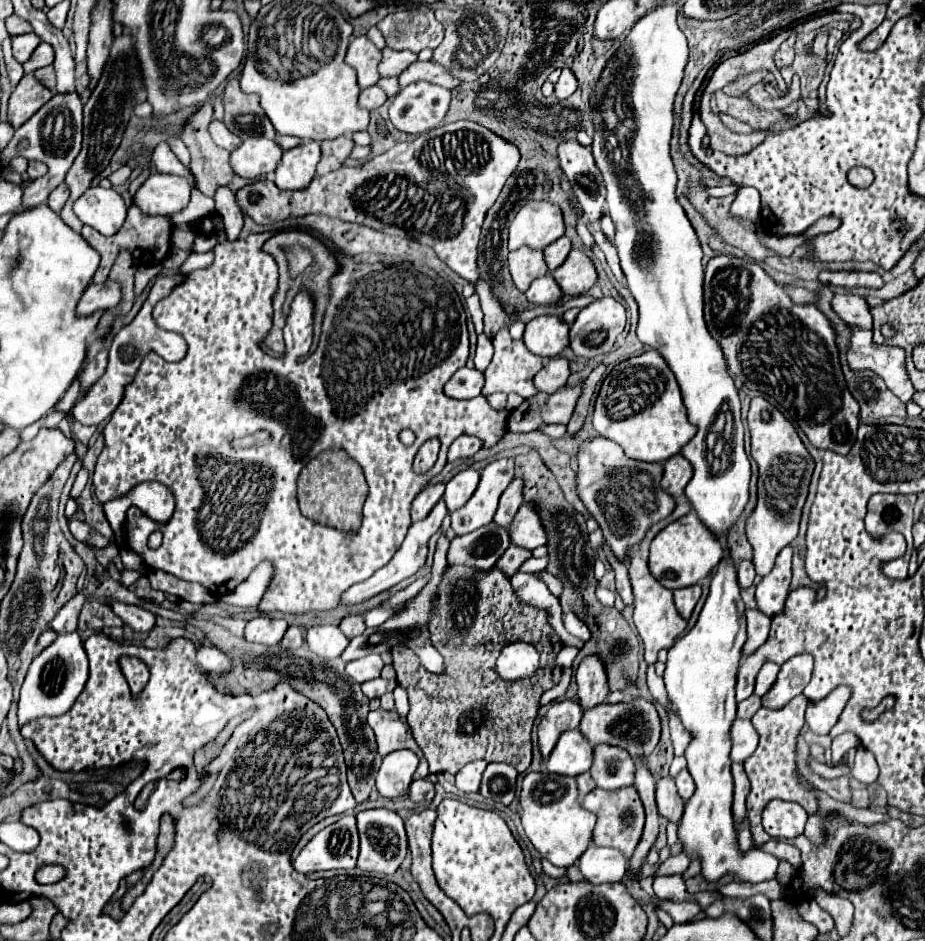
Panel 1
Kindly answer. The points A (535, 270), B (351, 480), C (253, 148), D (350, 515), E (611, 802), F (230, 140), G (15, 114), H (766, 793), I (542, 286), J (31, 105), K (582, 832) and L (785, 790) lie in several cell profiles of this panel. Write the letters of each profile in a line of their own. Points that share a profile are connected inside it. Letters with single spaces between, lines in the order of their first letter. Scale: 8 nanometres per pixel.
A
B D
C
E
F
G J
H L
I
K

